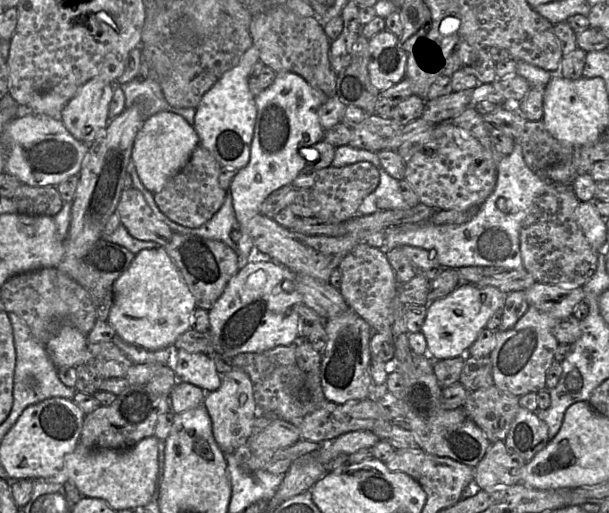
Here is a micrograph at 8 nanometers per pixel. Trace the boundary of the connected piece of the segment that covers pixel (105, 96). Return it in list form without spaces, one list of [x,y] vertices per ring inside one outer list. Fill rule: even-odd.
[[[91,79],[81,86],[61,111],[66,129],[80,142],[90,145],[106,128],[109,104],[116,84]]]

